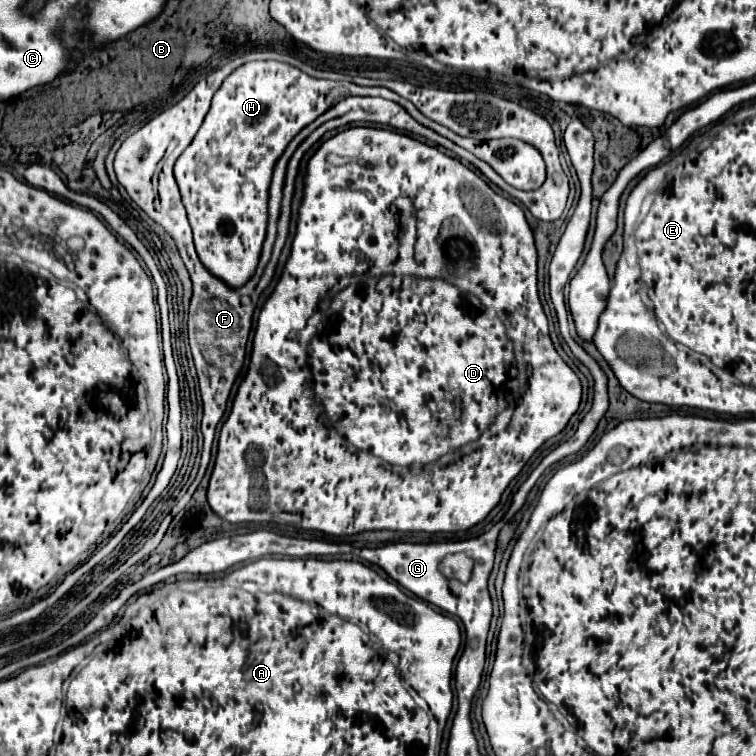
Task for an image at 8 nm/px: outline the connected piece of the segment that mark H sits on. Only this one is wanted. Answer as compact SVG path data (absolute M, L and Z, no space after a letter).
M288 60L284 62L253 61L236 68L222 82L216 96L212 98L212 108L204 118L200 132L194 136L192 144L180 154L174 164L174 176L182 194L182 204L188 212L200 262L212 276L220 278L230 288L242 288L256 272L262 244L266 238L268 188L272 182L274 164L284 154L290 140L304 126L314 122L320 114L324 114L348 96L348 84L330 82L330 70L326 70L326 78L323 78L328 80L318 80L318 76L312 76L312 70L304 74L302 70L294 68L296 64Z

